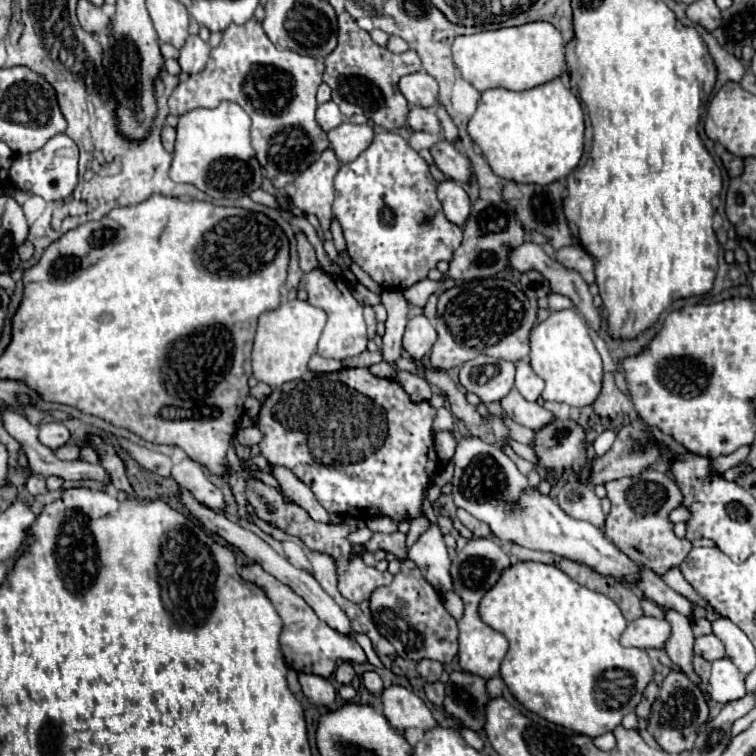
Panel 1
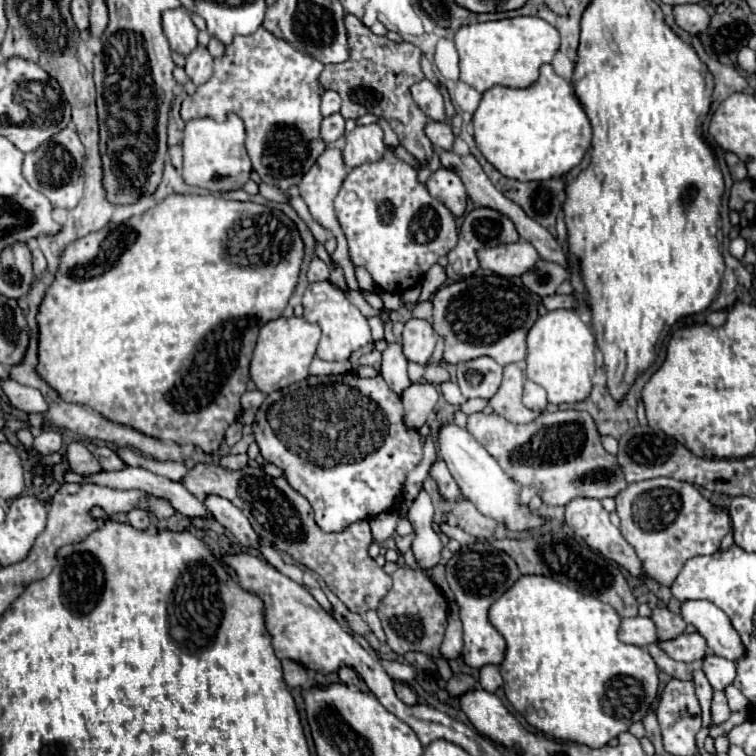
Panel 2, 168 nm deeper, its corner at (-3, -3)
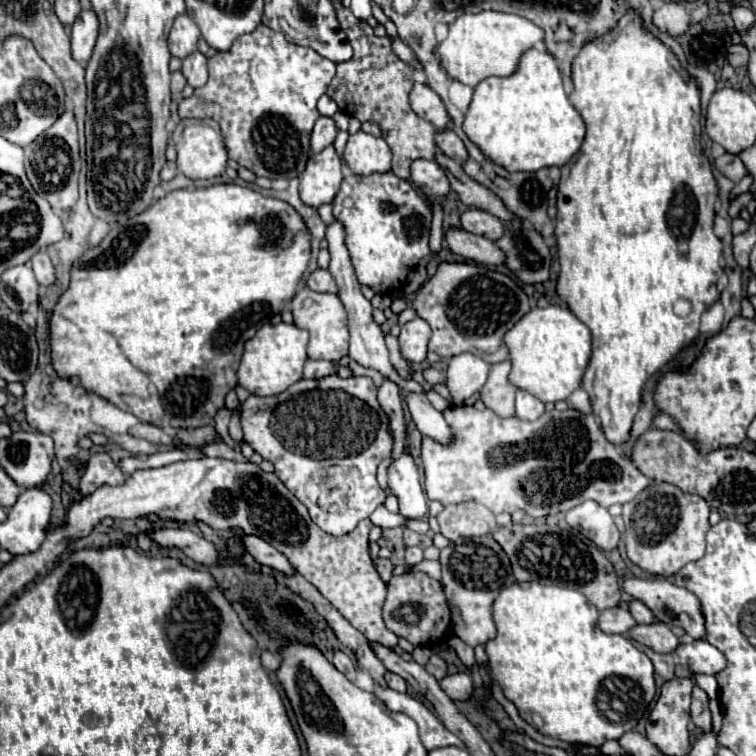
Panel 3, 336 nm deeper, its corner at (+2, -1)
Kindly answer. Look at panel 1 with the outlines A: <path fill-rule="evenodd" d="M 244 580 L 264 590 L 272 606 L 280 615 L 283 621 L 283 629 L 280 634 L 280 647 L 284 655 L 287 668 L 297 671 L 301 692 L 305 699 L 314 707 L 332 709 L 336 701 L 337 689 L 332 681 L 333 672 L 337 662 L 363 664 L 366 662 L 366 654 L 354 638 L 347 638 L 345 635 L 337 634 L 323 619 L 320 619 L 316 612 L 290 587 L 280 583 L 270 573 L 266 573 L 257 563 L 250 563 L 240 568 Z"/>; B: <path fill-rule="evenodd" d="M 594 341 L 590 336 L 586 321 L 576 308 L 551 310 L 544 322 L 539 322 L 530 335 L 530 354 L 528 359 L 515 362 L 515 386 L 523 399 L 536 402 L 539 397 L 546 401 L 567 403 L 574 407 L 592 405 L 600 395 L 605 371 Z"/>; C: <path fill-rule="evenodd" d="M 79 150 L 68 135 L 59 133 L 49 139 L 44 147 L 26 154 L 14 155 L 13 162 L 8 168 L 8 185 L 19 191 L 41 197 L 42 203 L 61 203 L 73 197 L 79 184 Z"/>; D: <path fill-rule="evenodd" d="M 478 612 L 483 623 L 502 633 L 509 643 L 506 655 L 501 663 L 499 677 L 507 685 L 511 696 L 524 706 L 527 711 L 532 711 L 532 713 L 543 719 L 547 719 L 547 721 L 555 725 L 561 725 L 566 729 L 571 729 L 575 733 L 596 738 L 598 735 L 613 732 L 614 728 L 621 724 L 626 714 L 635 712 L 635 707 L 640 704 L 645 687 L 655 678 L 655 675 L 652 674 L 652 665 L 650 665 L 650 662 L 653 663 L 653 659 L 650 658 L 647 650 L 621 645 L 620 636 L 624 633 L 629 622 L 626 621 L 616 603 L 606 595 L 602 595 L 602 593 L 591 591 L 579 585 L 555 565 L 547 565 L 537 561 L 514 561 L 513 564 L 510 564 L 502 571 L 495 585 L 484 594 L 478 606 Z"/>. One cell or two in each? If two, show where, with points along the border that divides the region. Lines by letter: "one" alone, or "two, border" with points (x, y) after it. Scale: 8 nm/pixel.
A: two, border (298, 674), (305, 672), (331, 679)
B: two, border (528, 359), (531, 368), (543, 380), (544, 386), (540, 393), (541, 396)
C: one
D: one

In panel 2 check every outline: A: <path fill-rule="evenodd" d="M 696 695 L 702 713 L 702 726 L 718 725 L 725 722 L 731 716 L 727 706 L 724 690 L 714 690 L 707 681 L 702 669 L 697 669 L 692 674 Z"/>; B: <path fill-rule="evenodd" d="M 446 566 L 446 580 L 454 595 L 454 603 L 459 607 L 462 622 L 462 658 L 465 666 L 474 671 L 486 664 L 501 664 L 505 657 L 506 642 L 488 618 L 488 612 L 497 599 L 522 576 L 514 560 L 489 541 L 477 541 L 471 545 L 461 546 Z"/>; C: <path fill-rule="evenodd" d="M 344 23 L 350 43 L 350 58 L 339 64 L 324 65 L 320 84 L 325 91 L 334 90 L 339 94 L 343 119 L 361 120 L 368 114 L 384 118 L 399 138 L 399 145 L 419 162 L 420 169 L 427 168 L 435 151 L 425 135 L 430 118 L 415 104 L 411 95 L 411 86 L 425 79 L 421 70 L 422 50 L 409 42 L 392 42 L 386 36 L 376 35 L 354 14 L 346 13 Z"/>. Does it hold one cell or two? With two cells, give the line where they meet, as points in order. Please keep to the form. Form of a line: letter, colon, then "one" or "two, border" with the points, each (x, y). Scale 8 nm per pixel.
A: two, border (714, 690), (711, 694), (710, 706), (710, 719), (712, 723)
B: one
C: one

